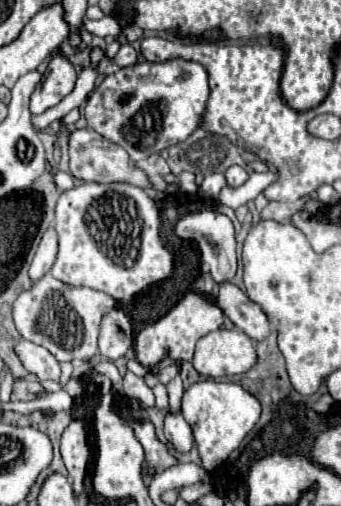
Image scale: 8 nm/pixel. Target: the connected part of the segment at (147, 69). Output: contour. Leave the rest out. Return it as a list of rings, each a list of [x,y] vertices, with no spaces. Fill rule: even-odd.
[[[170,58],[164,62],[144,60],[106,76],[88,96],[84,116],[88,128],[122,146],[132,162],[138,162],[186,140],[194,130],[198,130],[202,126],[208,98],[208,72],[200,62],[182,58]],[[124,98],[128,98],[126,104],[122,102]]]

